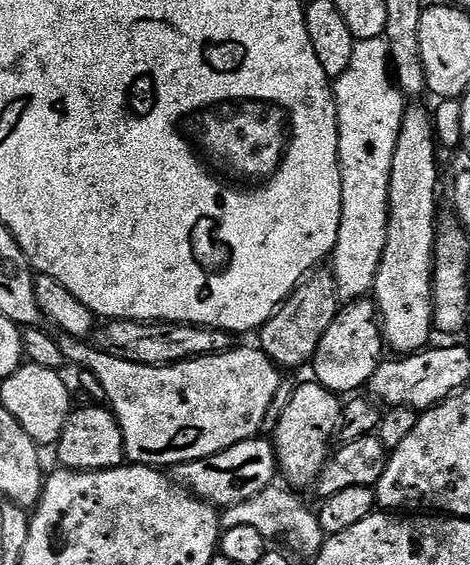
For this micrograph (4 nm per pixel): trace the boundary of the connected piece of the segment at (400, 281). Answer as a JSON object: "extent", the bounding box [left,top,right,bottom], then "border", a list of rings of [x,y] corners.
{"extent":[373,106,439,356],"border":[[[408,106],[403,112],[401,121],[401,133],[397,133],[397,149],[393,149],[393,165],[389,169],[389,201],[387,202],[387,236],[385,237],[385,253],[381,257],[381,265],[377,269],[375,278],[375,290],[373,302],[377,308],[377,314],[381,320],[381,330],[388,348],[400,356],[422,351],[432,342],[431,335],[435,331],[435,232],[437,230],[437,214],[439,203],[439,163],[435,160],[435,147],[437,148],[437,136],[435,133],[435,121],[430,110],[425,111],[421,107]]]}

